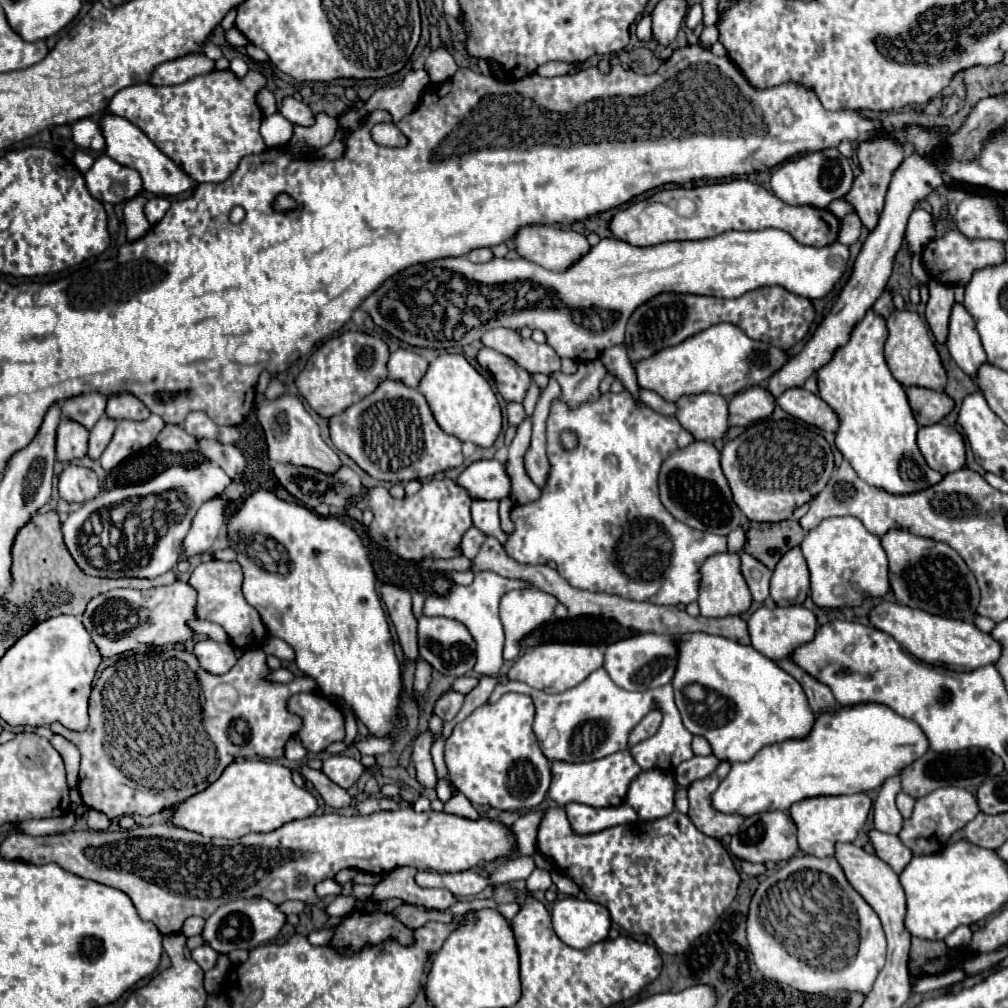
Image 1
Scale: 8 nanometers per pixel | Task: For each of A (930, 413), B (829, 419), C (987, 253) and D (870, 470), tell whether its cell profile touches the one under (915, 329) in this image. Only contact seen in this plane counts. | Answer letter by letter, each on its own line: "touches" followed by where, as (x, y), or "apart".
A: touches (925, 387)
B: apart
C: apart
D: touches (886, 360)

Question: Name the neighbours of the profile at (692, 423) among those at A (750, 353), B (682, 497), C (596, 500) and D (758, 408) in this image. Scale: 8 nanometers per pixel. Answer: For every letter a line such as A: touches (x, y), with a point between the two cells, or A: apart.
A: touches (701, 393)
B: touches (704, 440)
C: touches (684, 428)
D: touches (728, 412)

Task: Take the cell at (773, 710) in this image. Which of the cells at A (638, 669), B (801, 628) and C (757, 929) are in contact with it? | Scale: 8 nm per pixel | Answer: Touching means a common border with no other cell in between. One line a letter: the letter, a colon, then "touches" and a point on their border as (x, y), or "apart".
A: touches (676, 659)
B: touches (763, 654)
C: apart

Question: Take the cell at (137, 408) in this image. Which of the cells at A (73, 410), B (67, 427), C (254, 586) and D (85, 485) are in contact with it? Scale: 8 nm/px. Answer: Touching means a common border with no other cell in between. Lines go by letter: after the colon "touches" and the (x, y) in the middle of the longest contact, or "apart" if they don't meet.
A: touches (105, 406)
B: apart
C: apart
D: apart

